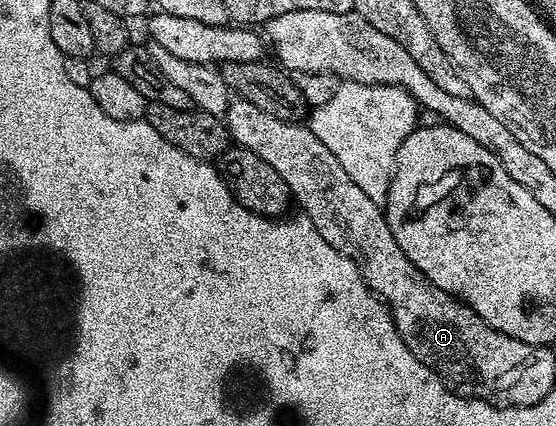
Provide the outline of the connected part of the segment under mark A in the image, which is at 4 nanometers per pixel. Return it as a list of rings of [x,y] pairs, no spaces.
[[[234,99],[229,109],[225,111],[223,123],[228,128],[232,143],[236,147],[251,150],[251,154],[259,154],[259,158],[263,158],[263,162],[267,162],[267,166],[271,166],[271,170],[275,170],[275,174],[283,178],[290,197],[305,207],[306,214],[310,216],[308,219],[318,237],[324,240],[328,247],[336,252],[342,252],[344,256],[353,260],[365,280],[365,285],[374,296],[383,301],[393,327],[397,329],[407,347],[417,355],[417,360],[427,365],[434,374],[454,389],[460,390],[468,384],[473,386],[475,382],[473,366],[477,366],[471,364],[473,358],[475,362],[479,362],[479,366],[483,358],[487,360],[487,356],[481,356],[483,352],[487,354],[487,350],[481,350],[483,338],[487,334],[481,328],[484,320],[475,315],[472,308],[461,303],[456,296],[450,296],[449,293],[439,290],[418,272],[416,266],[405,257],[403,250],[395,242],[391,226],[385,220],[382,205],[367,198],[367,194],[363,194],[363,190],[359,190],[359,186],[351,182],[343,166],[339,166],[335,154],[331,154],[331,150],[327,150],[327,146],[323,146],[323,142],[319,142],[319,138],[315,138],[313,131],[304,123],[275,118],[259,110],[259,106],[255,106],[250,100]]]

